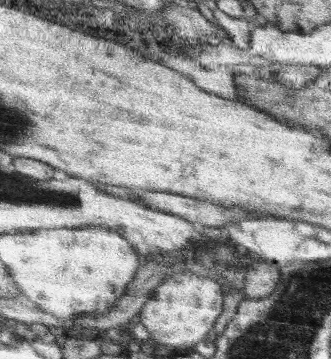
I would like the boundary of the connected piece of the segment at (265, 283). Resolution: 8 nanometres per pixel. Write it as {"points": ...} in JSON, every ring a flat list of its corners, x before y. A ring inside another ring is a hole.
{"points":[[253,257,253,262,248,265,243,279,243,293,246,298,260,299,273,293,277,287,277,283,281,279,281,270,276,264,270,264,268,262,259,261]]}

